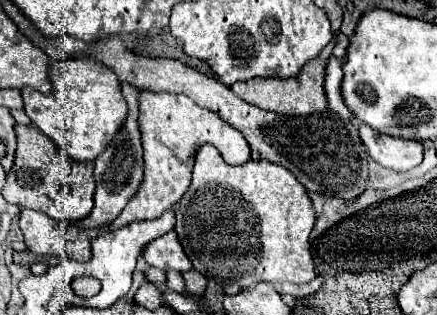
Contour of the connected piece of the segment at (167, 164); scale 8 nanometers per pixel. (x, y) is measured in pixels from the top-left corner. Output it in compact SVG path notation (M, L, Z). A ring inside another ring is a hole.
M152 91L140 93L140 131L144 145L144 181L138 193L128 201L122 213L110 225L122 227L140 219L158 219L166 209L170 209L184 191L190 187L190 175L194 167L196 149L204 143L214 145L228 165L242 165L250 161L250 147L242 133L228 125L216 113L196 105L186 95L158 95Z

